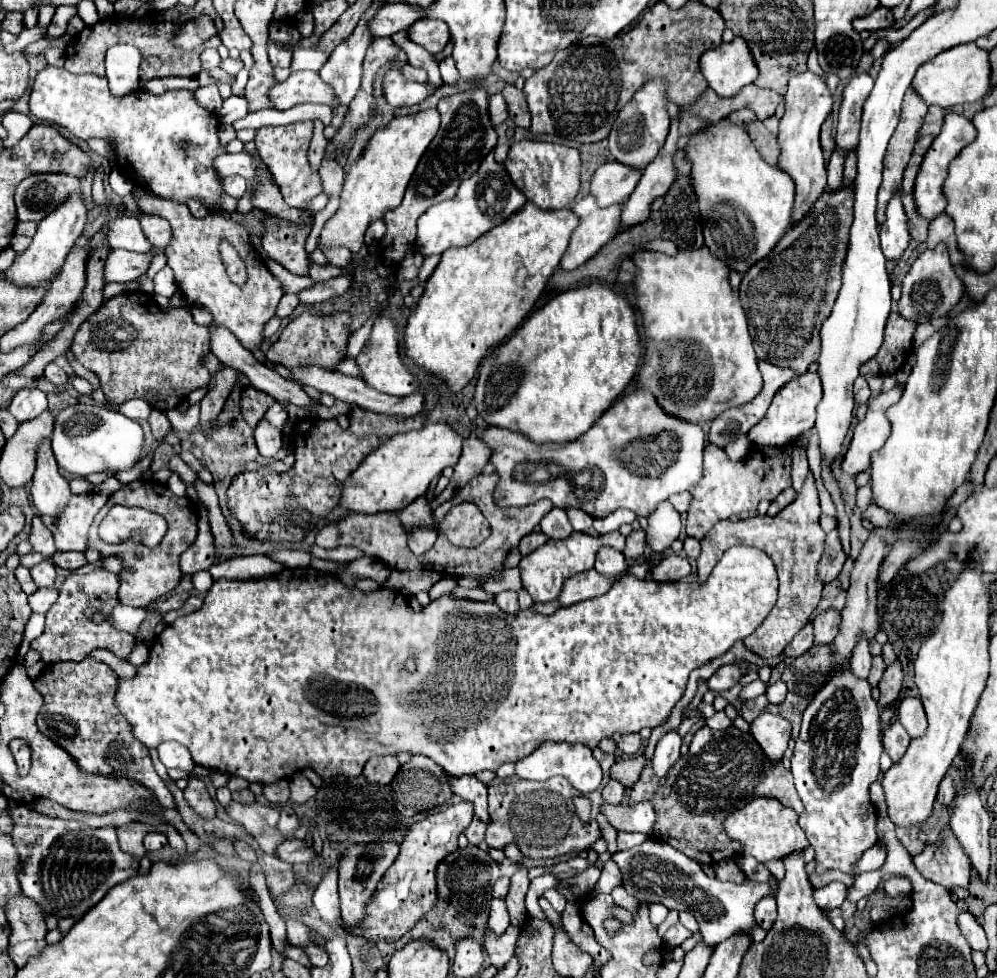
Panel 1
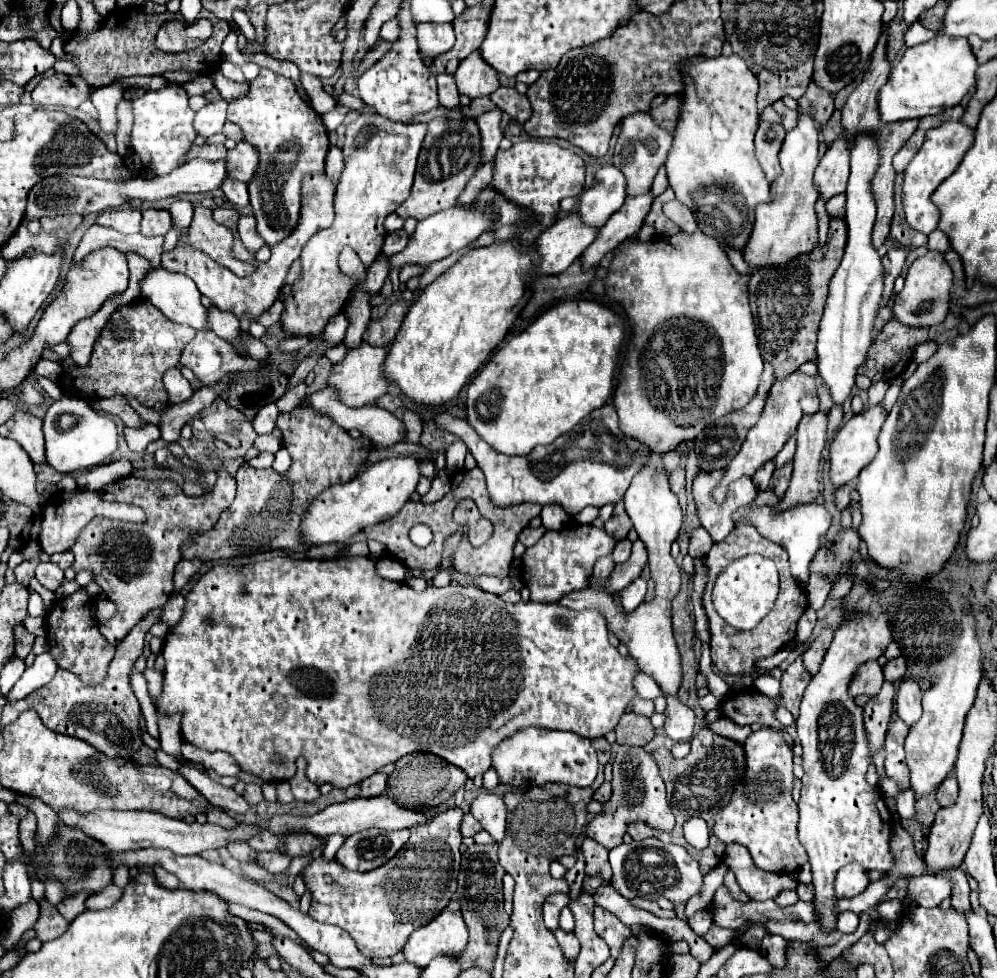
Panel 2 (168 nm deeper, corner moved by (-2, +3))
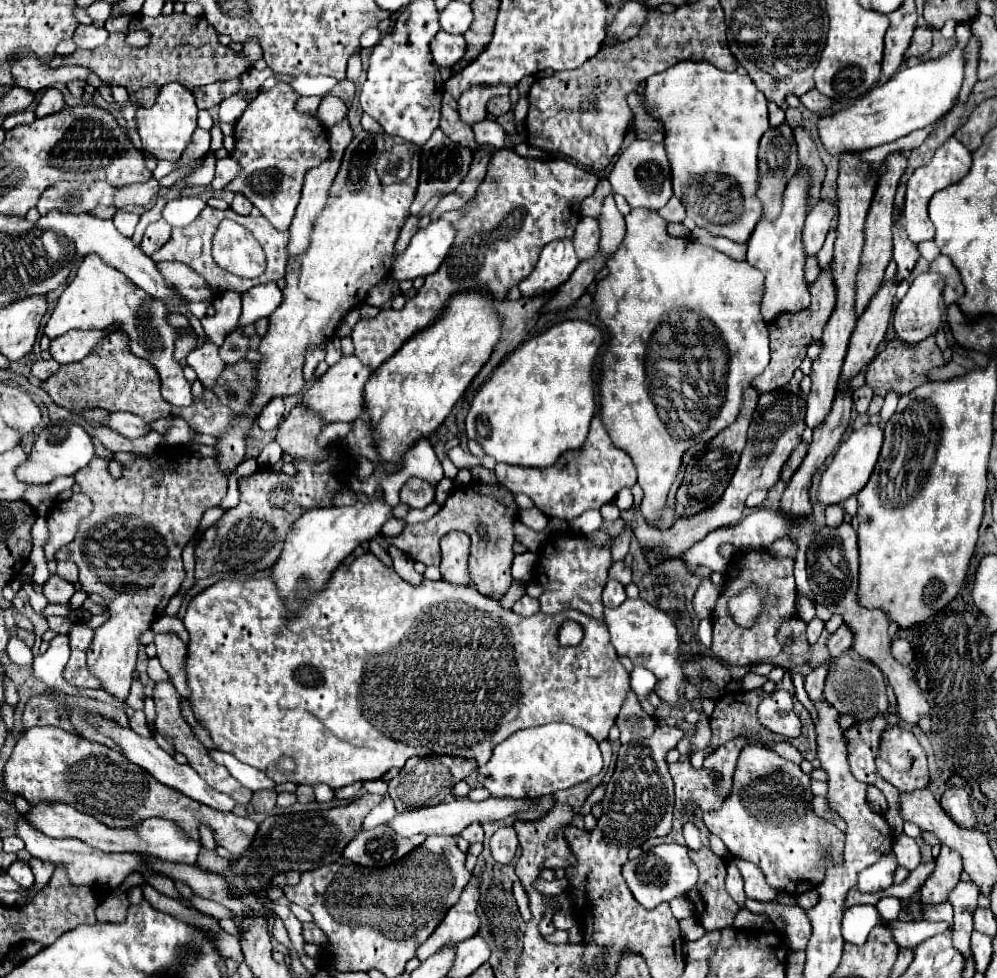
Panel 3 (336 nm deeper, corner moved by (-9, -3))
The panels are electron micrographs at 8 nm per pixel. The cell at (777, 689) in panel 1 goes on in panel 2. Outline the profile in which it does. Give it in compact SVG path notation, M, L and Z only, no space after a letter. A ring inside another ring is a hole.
M761 676L757 680L753 680L753 688L757 688L759 692L765 692L767 698L771 700L779 700L779 680L771 678L771 676Z

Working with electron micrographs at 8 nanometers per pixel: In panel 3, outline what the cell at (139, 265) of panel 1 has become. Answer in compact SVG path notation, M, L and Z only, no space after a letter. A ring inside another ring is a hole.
M90 254L82 258L82 266L78 266L76 278L62 292L52 316L48 318L44 334L48 338L58 338L74 328L100 330L106 326L118 326L120 332L128 336L130 352L134 352L138 358L146 358L158 370L160 392L164 400L172 406L190 406L190 382L184 378L182 366L174 358L174 342L180 332L188 332L194 338L198 338L198 334L190 326L172 326L168 322L168 316L170 312L166 312L166 306L162 306L162 302L154 302L154 298L150 298L142 288L134 286L134 282L130 282L120 270L104 264L102 258Z

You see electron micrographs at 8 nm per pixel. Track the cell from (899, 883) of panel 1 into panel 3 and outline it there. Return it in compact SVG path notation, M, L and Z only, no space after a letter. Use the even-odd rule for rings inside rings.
M958 882L948 896L954 906L954 948L966 956L970 954L972 914L978 908L978 894L980 890L972 882Z

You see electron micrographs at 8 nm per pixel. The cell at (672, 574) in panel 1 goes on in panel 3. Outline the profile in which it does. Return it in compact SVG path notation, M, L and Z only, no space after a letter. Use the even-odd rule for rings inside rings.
M708 578L702 580L698 592L694 594L694 612L696 612L696 616L700 620L712 616L714 606L716 606L716 600L720 598L720 594L722 594L722 588L720 586L714 586Z

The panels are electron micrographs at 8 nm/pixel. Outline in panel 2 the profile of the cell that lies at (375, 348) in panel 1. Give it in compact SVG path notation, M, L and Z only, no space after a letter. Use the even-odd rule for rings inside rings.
M361 342L357 348L347 352L347 358L343 362L337 362L331 368L331 376L327 380L329 386L335 386L339 390L339 398L343 400L345 406L349 408L361 408L361 406L371 406L377 404L377 400L387 394L389 390L389 380L383 374L383 362L389 352L389 346L373 346Z

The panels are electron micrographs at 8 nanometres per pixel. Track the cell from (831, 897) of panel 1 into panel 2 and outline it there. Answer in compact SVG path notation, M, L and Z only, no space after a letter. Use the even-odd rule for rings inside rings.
M849 864L841 868L841 872L835 878L835 896L837 900L843 898L853 898L861 894L869 884L867 870L863 870L859 864Z

